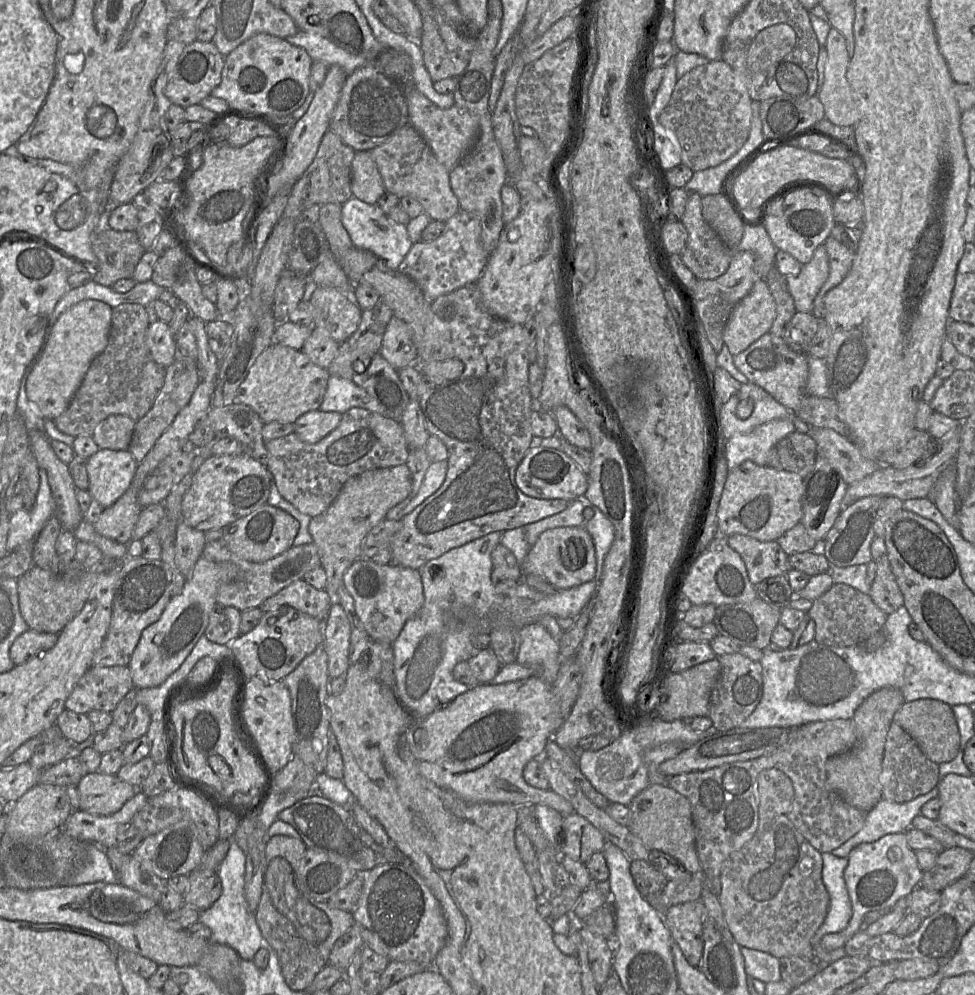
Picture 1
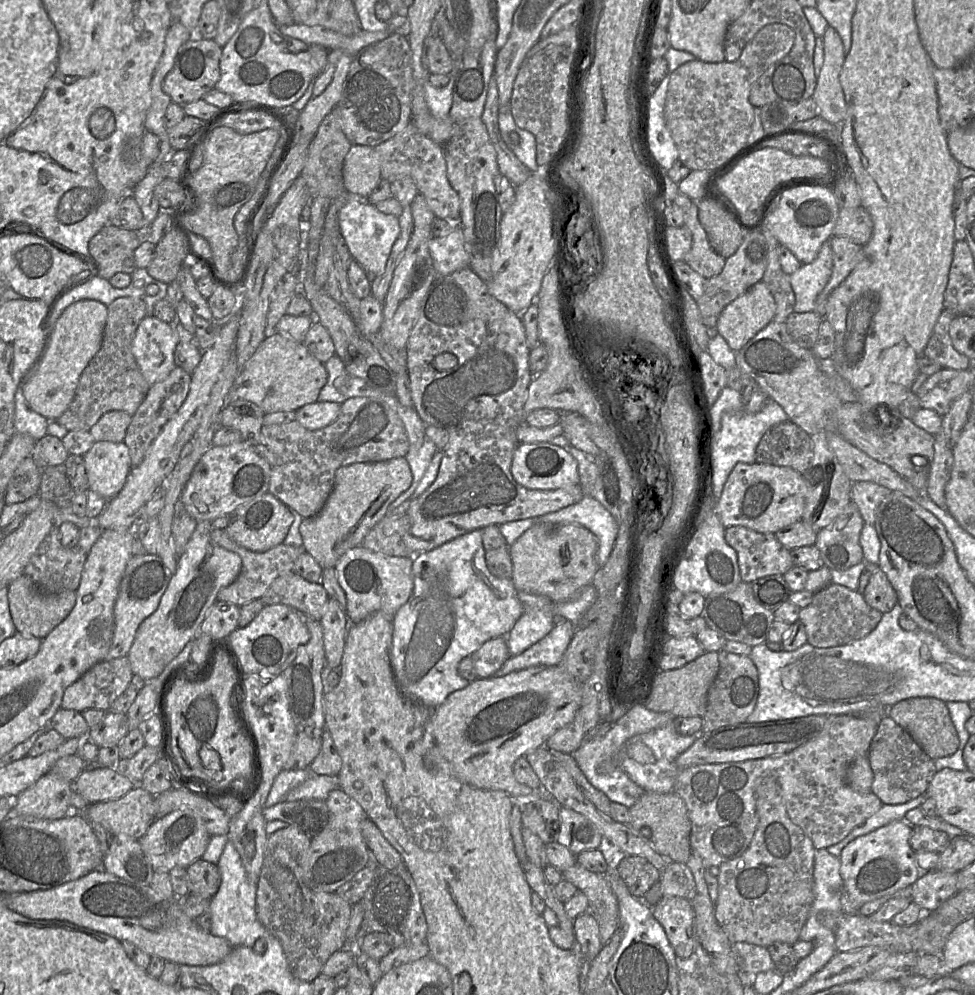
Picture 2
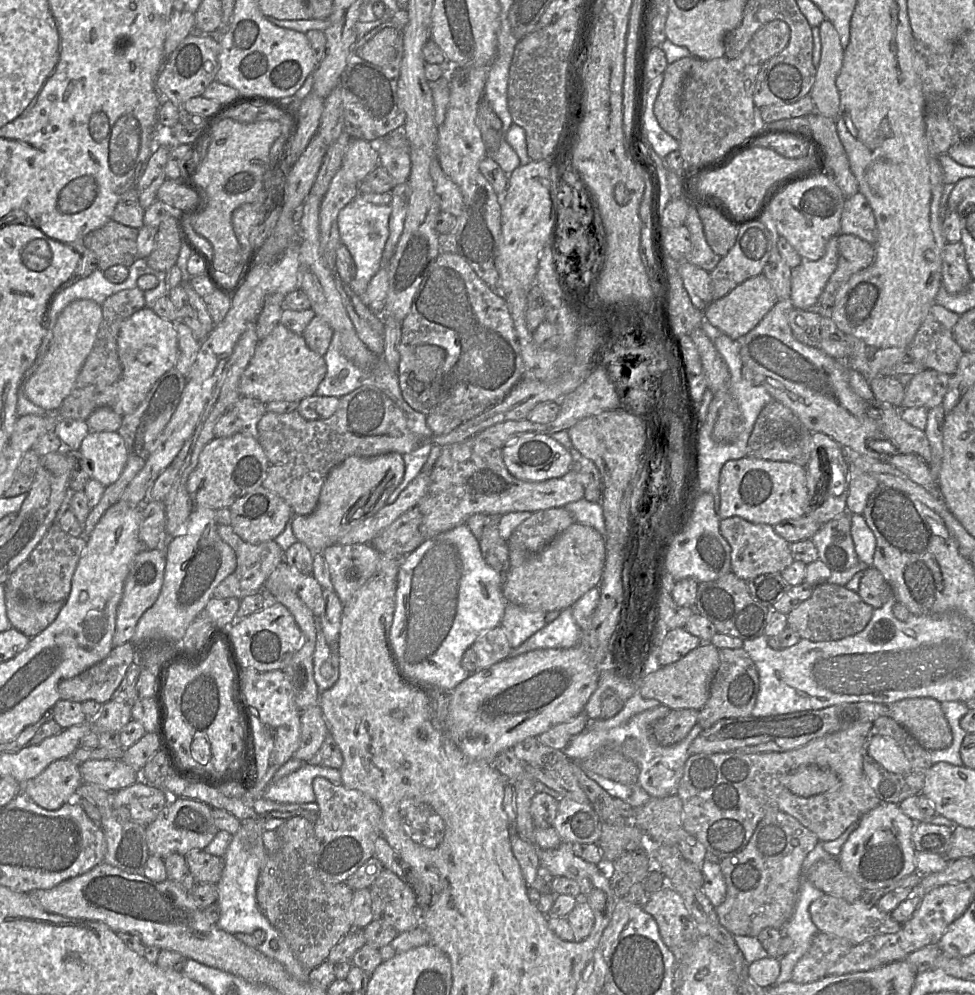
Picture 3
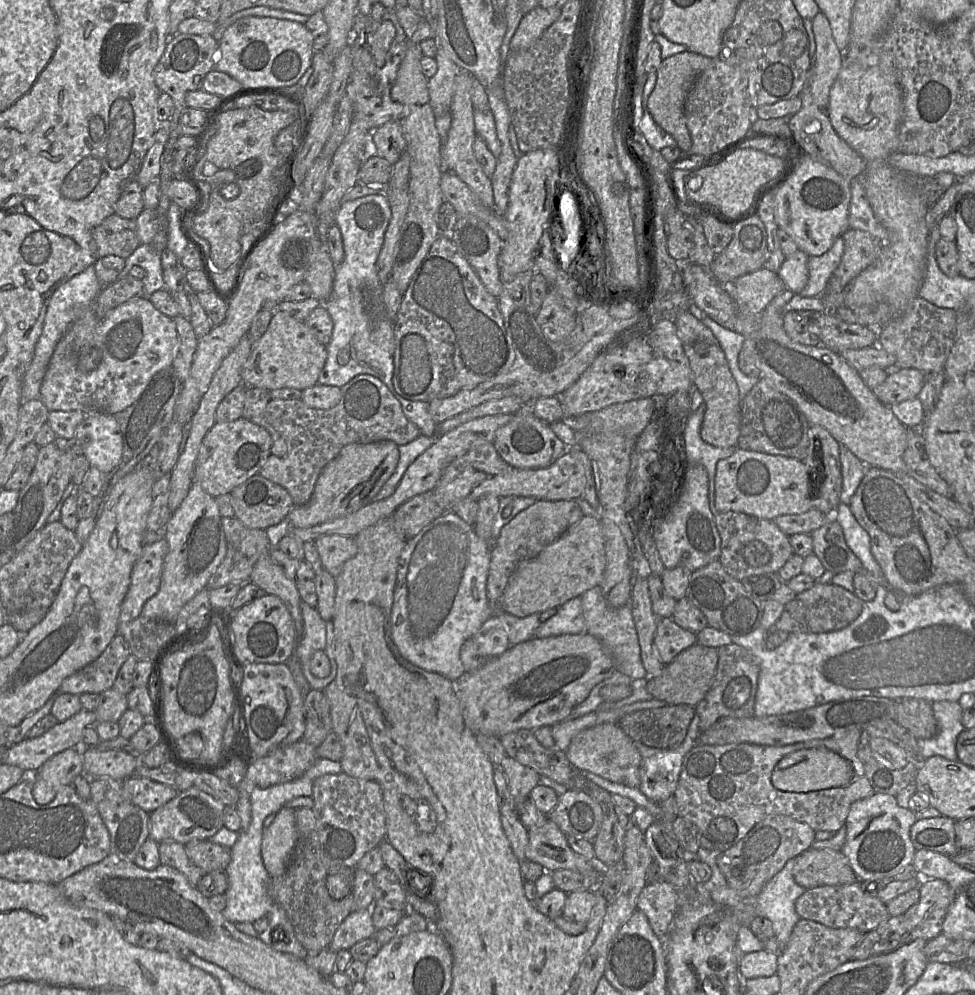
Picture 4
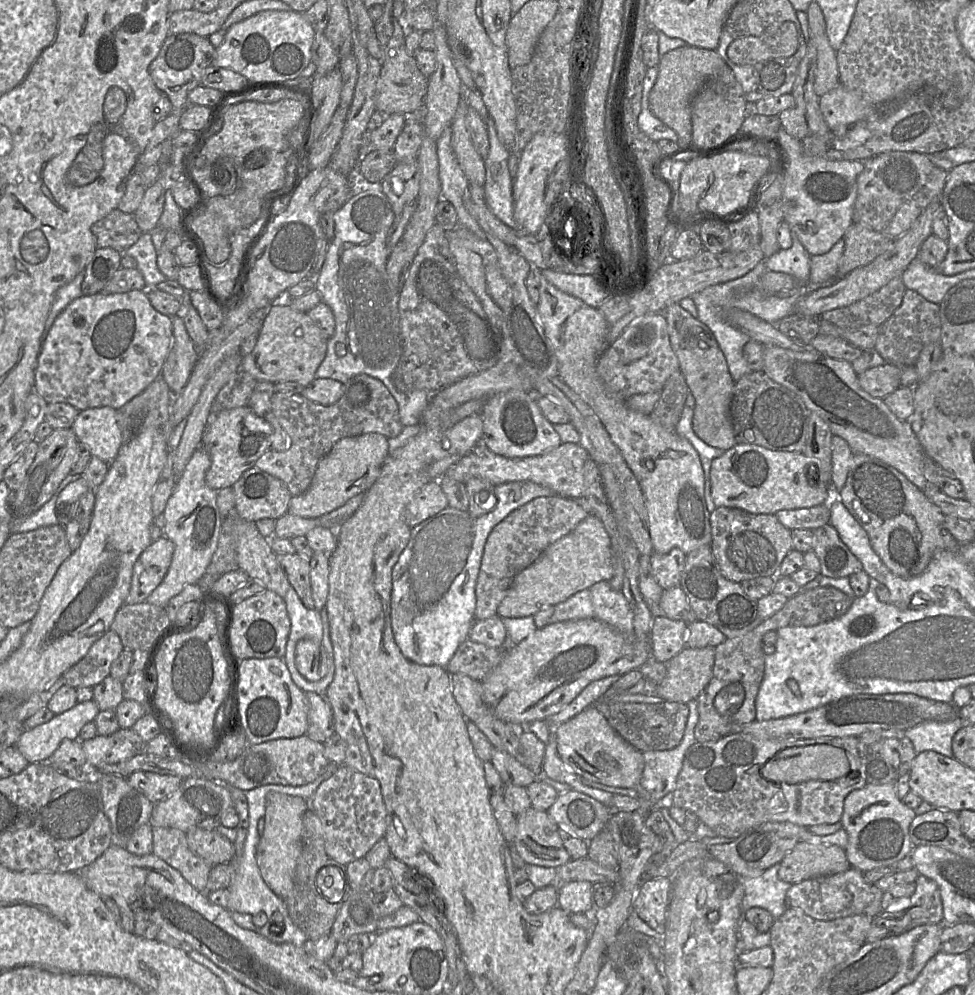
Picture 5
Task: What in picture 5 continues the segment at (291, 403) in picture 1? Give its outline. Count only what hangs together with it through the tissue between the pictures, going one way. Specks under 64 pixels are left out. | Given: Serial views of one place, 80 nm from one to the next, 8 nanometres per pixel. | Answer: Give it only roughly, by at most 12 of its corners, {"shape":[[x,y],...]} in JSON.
{"shape":[[271,305],[241,370],[308,386],[328,339],[308,313]]}

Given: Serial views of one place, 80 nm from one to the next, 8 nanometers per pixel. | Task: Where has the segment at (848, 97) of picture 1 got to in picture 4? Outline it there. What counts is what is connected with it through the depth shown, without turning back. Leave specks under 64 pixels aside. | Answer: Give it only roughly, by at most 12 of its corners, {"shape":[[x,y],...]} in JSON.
{"shape":[[812,19],[816,59],[811,93],[826,111],[830,90],[842,67],[829,20]]}

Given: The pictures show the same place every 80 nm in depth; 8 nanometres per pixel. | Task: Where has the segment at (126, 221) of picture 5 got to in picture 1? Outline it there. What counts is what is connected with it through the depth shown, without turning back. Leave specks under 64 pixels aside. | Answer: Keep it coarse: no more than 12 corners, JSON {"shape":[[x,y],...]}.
{"shape":[[107,225],[92,250],[99,263],[93,280],[112,287],[133,278],[145,252],[136,231]]}

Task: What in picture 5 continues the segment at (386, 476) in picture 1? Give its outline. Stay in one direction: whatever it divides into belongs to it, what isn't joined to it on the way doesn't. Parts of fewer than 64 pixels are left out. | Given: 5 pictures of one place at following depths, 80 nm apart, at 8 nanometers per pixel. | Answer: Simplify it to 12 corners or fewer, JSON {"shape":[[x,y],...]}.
{"shape":[[379,433],[340,439],[288,513],[317,518],[363,495],[390,451]]}

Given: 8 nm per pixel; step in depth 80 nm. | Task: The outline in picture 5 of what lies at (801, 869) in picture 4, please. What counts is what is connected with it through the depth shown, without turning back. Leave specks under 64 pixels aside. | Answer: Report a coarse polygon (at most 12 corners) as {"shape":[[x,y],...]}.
{"shape":[[800,841],[779,863],[796,884],[850,867],[841,847]]}

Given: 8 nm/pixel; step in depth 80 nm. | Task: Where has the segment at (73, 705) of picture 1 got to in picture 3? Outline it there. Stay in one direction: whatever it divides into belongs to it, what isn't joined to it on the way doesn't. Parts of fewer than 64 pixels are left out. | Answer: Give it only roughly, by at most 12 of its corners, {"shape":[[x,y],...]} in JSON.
{"shape":[[131,642],[58,685],[60,699],[110,701],[134,662]]}

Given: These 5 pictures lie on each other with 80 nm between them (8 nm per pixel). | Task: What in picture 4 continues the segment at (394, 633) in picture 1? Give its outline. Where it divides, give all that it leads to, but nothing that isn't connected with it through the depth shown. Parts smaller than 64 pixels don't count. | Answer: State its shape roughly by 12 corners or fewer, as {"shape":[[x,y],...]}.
{"shape":[[323,535],[314,541],[333,577],[357,553],[355,538]]}

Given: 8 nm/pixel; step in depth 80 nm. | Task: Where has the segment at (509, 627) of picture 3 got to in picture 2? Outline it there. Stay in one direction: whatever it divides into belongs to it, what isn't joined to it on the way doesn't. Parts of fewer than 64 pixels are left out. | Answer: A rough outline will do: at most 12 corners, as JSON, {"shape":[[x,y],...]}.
{"shape":[[518,592],[524,612],[506,636],[511,656],[555,626],[554,603]]}

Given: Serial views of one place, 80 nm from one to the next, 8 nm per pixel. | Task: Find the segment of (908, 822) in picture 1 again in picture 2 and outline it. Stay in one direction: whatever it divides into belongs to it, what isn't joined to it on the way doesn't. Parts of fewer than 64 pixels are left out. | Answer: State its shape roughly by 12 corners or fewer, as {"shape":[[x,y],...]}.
{"shape":[[924,794],[906,803],[882,804],[874,815],[855,827],[846,838],[826,850],[840,857],[851,841],[920,807]]}

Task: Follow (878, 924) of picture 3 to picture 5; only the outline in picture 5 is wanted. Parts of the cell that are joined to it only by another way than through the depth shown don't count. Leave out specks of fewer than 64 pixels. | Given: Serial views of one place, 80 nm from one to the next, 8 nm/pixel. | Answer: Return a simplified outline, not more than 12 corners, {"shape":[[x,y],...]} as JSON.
{"shape":[[854,867],[792,884],[786,904],[820,921],[876,917],[883,891]]}

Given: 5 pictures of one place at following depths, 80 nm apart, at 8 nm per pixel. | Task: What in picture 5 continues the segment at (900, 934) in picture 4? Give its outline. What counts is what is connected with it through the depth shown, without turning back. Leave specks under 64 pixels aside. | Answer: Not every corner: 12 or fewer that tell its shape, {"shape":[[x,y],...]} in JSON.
{"shape":[[917,877],[908,900],[873,918],[866,943],[943,924],[938,884]]}

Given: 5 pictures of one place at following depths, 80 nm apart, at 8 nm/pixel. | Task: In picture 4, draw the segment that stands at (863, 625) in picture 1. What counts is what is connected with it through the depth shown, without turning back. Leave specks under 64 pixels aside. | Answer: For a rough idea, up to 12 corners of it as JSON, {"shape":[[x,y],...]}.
{"shape":[[815,583],[784,605],[767,634],[827,633],[848,627],[865,603]]}

